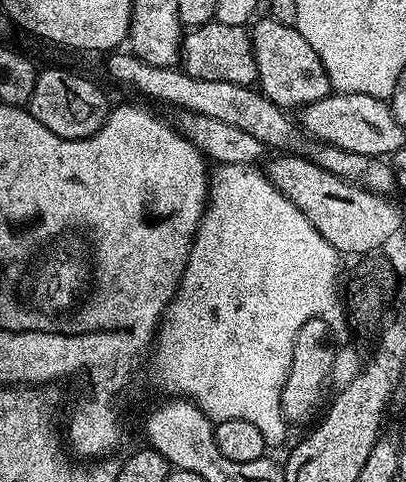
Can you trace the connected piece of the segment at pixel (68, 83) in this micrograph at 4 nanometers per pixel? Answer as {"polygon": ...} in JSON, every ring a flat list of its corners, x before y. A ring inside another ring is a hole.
{"polygon":[[47,67,39,71,29,110,41,125,45,125,45,129,49,129,49,133,57,133,57,137,62,139,88,139,102,129,109,114,102,89,93,80,63,67]]}

